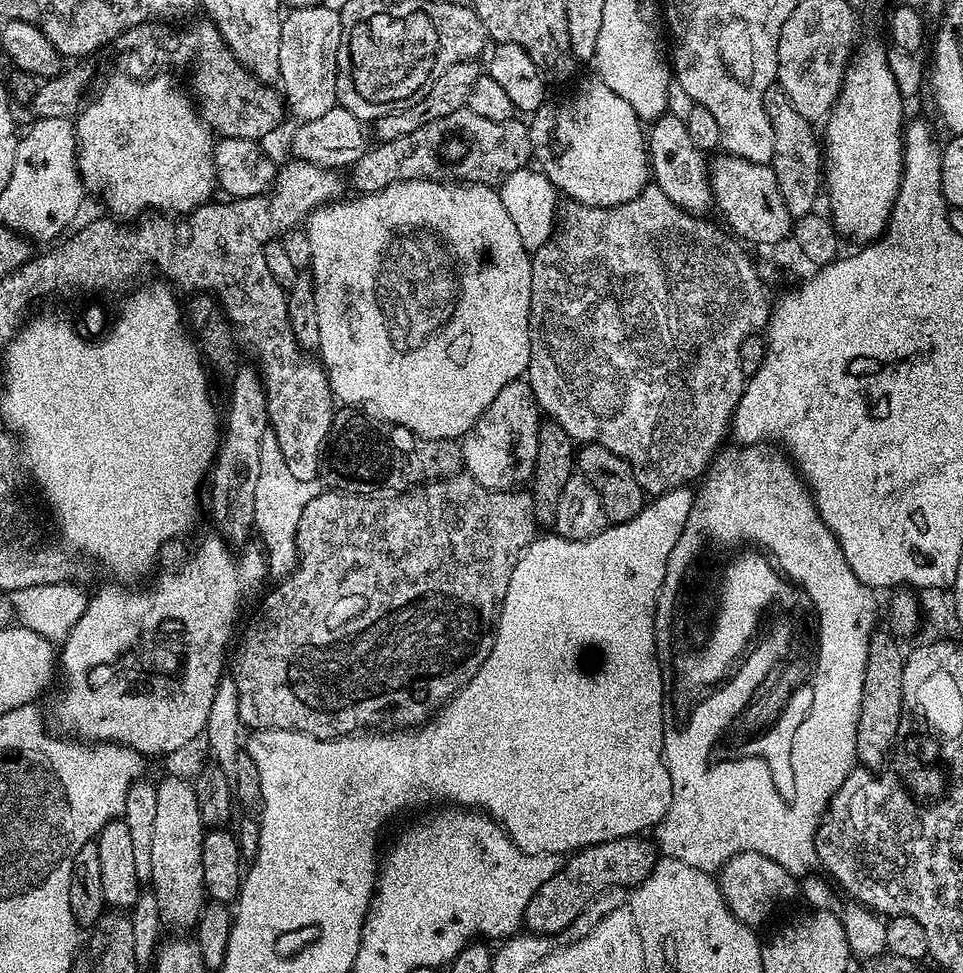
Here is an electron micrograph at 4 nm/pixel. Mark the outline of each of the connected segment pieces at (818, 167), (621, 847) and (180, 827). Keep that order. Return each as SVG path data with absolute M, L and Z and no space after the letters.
M773 86L764 95L766 118L770 122L770 130L774 134L774 150L771 166L778 178L778 190L782 190L782 202L786 202L786 210L790 210L793 218L811 216L816 199L822 196L822 154L818 141L818 132L813 121L802 118L798 110L790 102L790 98L779 88Z
M643 839L607 840L604 844L594 844L591 848L581 848L571 853L565 859L560 872L554 874L554 878L550 878L550 882L546 882L546 886L542 886L538 894L534 894L534 898L530 898L523 918L526 928L528 924L527 931L532 934L563 932L574 923L576 917L588 907L593 897L601 890L609 886L627 885L629 883L627 880L631 876L635 876L635 881L643 880L651 871L654 855L652 856L653 849L651 847L648 849L640 840Z
M168 776L155 785L157 805L150 843L150 891L157 900L160 924L195 929L206 903L202 878L202 842L205 827L200 823L196 789L191 783Z

